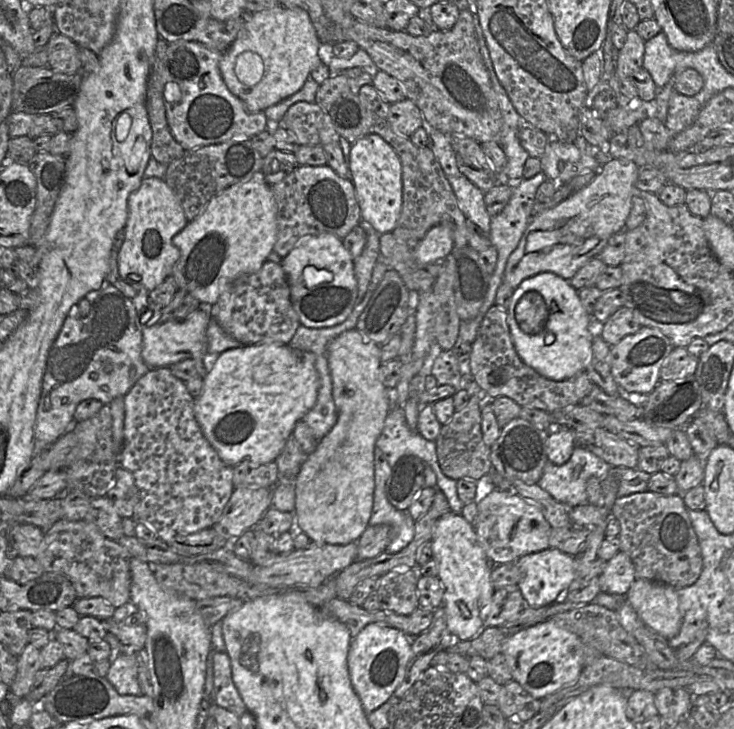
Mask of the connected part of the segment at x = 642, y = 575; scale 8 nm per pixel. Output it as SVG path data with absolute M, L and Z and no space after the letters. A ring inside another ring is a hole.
M641 492L619 497L611 508L620 526L620 551L631 559L635 579L645 579L676 591L693 585L702 571L701 549L682 495Z

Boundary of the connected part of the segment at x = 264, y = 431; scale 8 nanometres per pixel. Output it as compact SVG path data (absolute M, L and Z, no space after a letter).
M283 343L242 345L211 359L204 374L202 391L195 399L194 414L203 435L225 463L232 467L242 461L266 464L276 460L296 423L314 407L318 387L313 353L294 350Z

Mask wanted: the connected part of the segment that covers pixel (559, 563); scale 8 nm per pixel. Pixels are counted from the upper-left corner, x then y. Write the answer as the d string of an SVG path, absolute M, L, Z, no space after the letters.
M548 548L540 552L524 555L516 561L519 570L517 586L528 607L549 606L555 602L565 601L563 595L575 579L598 577L603 572L606 562L595 559L590 563L579 563L574 556L556 548Z

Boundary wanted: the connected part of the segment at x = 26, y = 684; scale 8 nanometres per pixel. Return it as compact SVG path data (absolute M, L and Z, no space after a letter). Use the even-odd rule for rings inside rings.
M31 643L17 657L16 676L9 687L10 693L17 698L25 698L34 682L36 673L41 669L40 649Z

